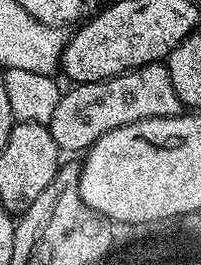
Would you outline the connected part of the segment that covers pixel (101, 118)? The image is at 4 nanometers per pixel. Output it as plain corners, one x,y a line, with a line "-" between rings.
166,62
141,65
129,73
121,73
117,77
96,83
77,83
68,86
66,91
75,95
75,99
71,99
71,103
75,103
75,111
71,111
71,115
79,119
75,127
83,127
83,119
91,119
91,115
95,115
91,123
95,123
98,139
121,125
133,125
142,119
173,117
184,110
183,102
173,90

